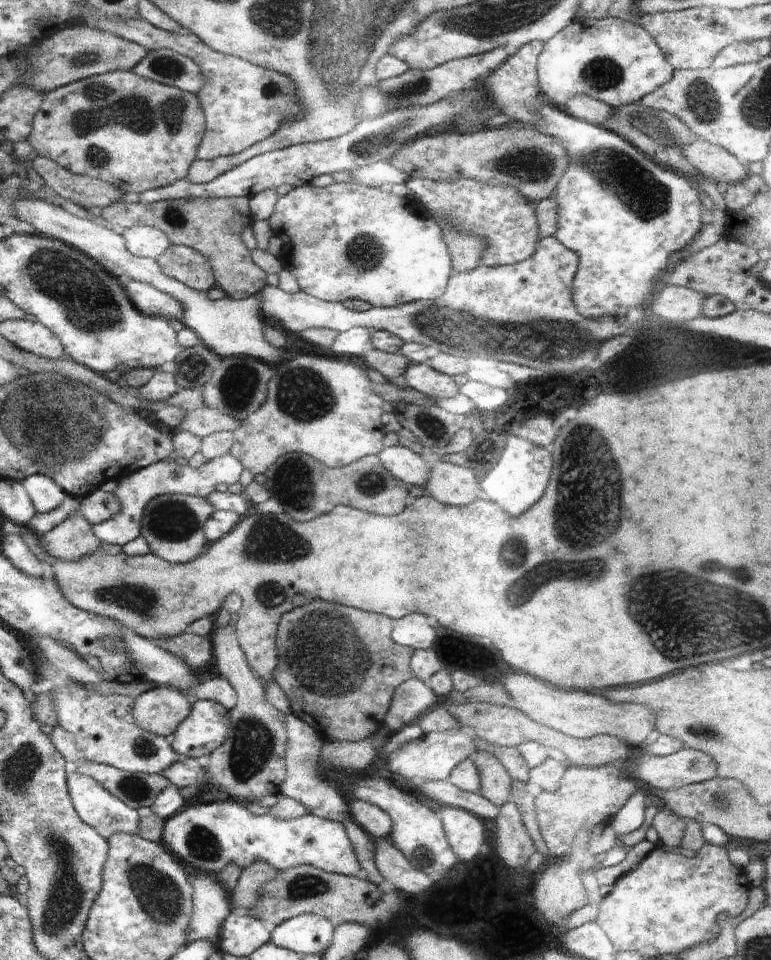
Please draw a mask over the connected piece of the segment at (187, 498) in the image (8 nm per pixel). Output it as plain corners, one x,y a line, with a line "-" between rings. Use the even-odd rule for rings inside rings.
158,495
153,498
144,508
141,522
141,535
148,541
150,550
155,555
159,555
165,561
171,563
187,563
192,559
204,554
208,547
208,540
205,537
205,522
212,516
215,510
204,497
192,495

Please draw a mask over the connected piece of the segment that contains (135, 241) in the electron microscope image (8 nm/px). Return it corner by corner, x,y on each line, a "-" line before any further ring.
135,226
122,231
122,235
127,249
136,256
160,258
171,245
166,234
156,227

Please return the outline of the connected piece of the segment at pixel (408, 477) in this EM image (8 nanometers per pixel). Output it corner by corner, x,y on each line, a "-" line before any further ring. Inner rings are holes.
396,444
396,446
384,448
384,450
378,454
378,458
380,458
382,466
384,466
394,478
397,478
399,481
402,480
402,482
408,482
410,488
413,486
421,486
426,490
424,484
428,480
428,466
426,466
426,462
422,460
419,452
414,452
400,444

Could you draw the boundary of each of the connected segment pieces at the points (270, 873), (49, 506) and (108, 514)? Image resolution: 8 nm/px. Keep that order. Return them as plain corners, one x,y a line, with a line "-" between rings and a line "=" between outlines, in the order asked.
254,861
250,867
242,869
237,883
230,892
232,908
254,909
259,902
259,891
268,881
276,878
277,870
264,861
=
33,474
22,482
38,514
49,513
59,507
67,494
49,476
=
96,489
80,500
83,515
92,525
100,524
119,515
122,510
120,499
111,492

